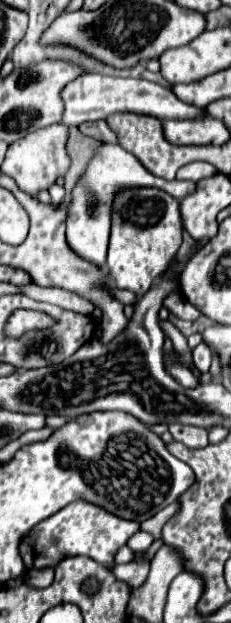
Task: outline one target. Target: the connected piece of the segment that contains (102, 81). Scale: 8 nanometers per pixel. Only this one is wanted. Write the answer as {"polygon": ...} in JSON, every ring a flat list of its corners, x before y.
{"polygon":[[87,74,67,84,67,88,63,90,63,102,65,102,65,114,63,114,65,126,79,126,89,120,105,120,107,116,117,112,139,112,139,114,161,118,161,120,167,120,167,118,185,120,185,118,195,118,199,116,199,112,203,112,197,106,181,102,169,88,163,88,155,82,133,80,133,78,113,78,103,74]]}

